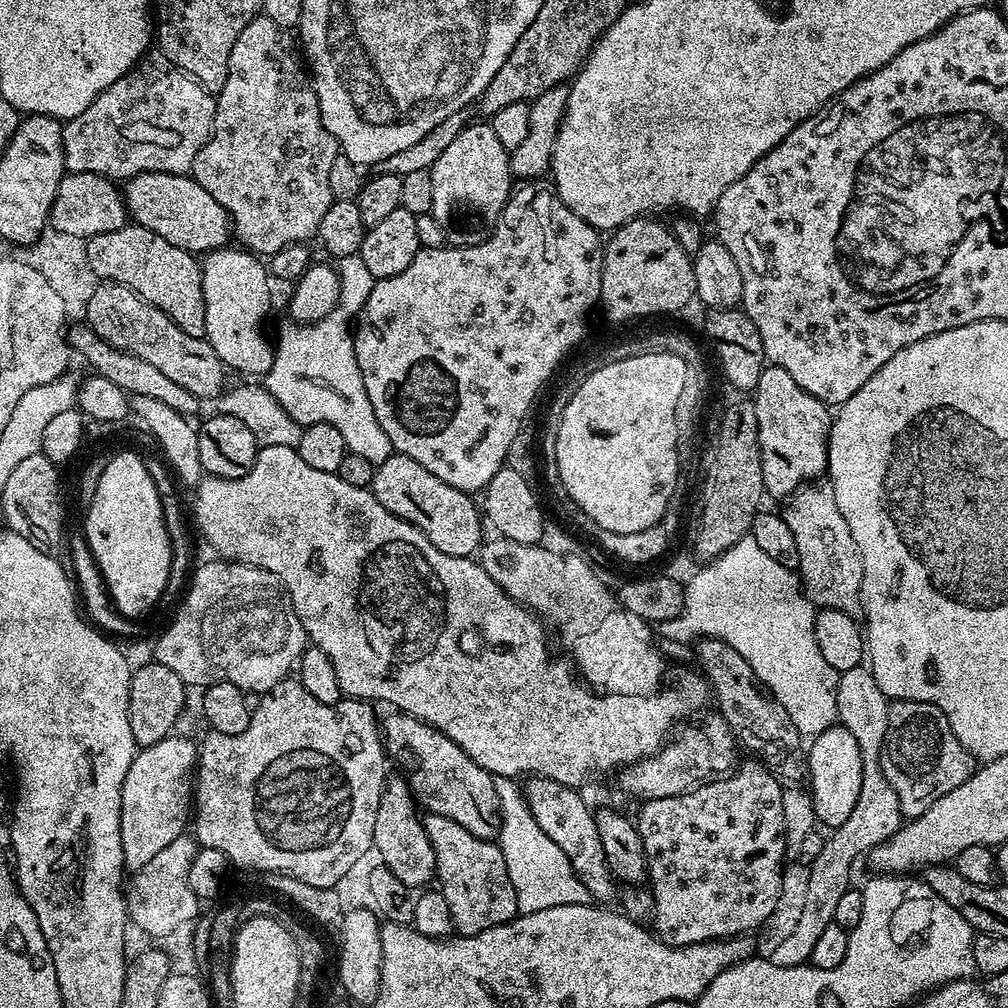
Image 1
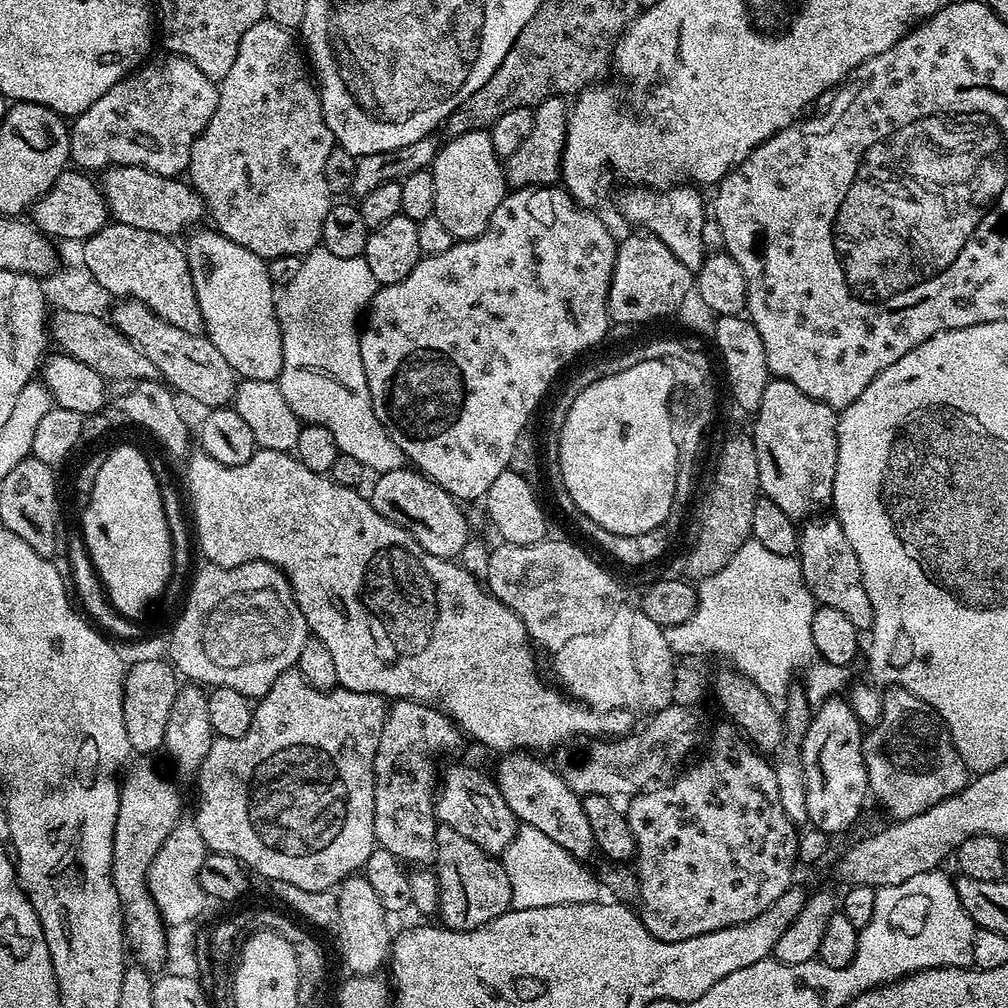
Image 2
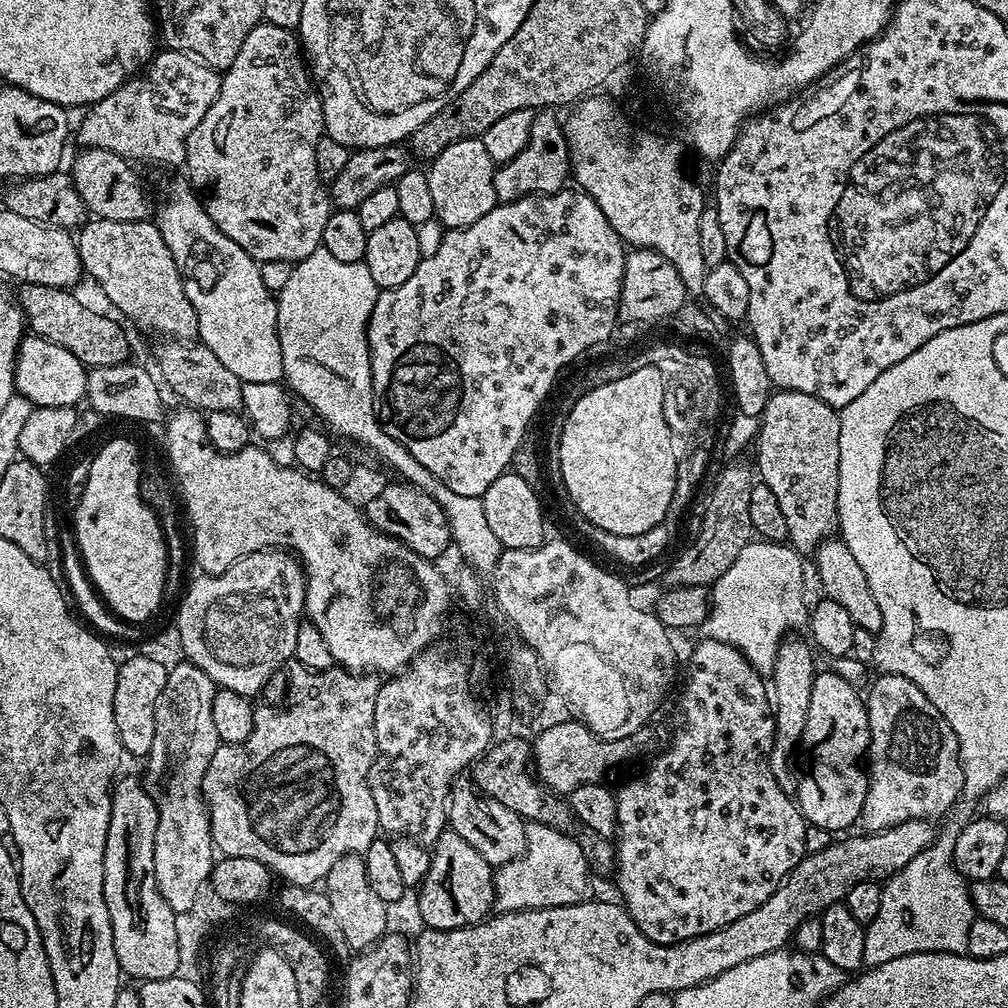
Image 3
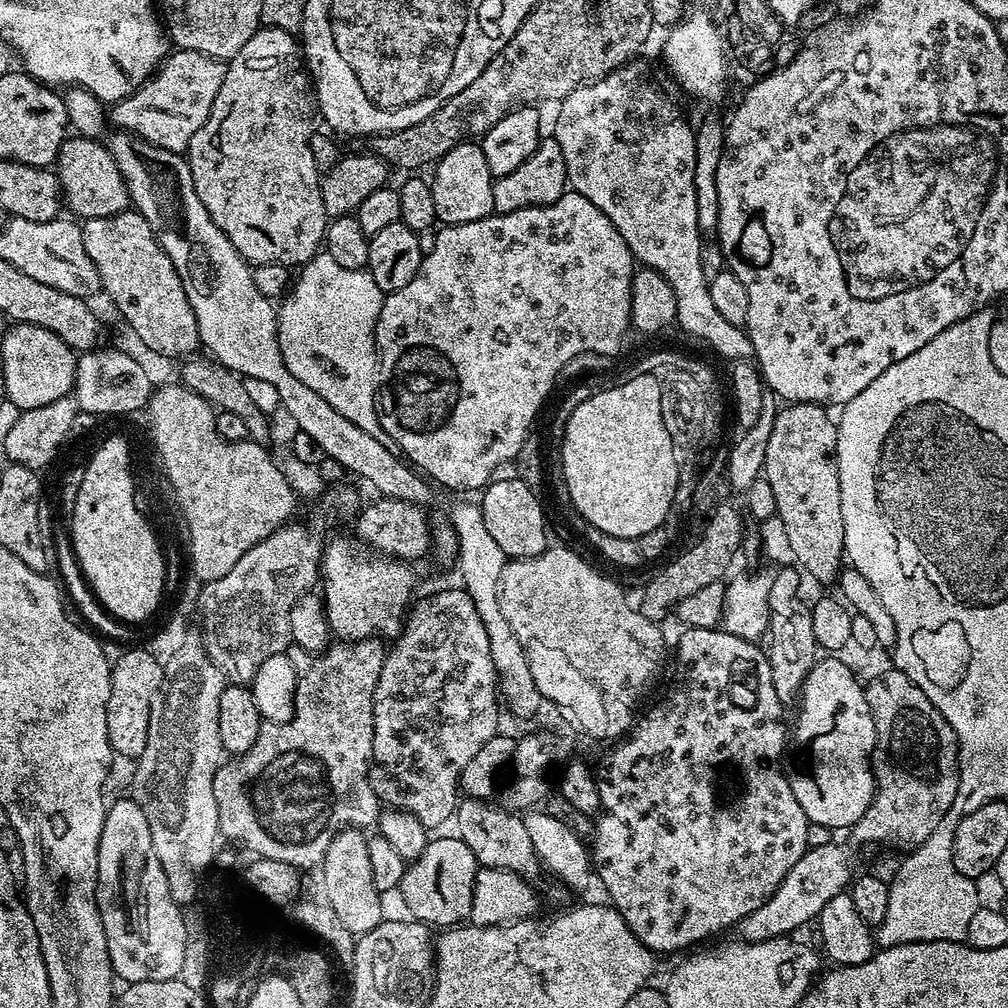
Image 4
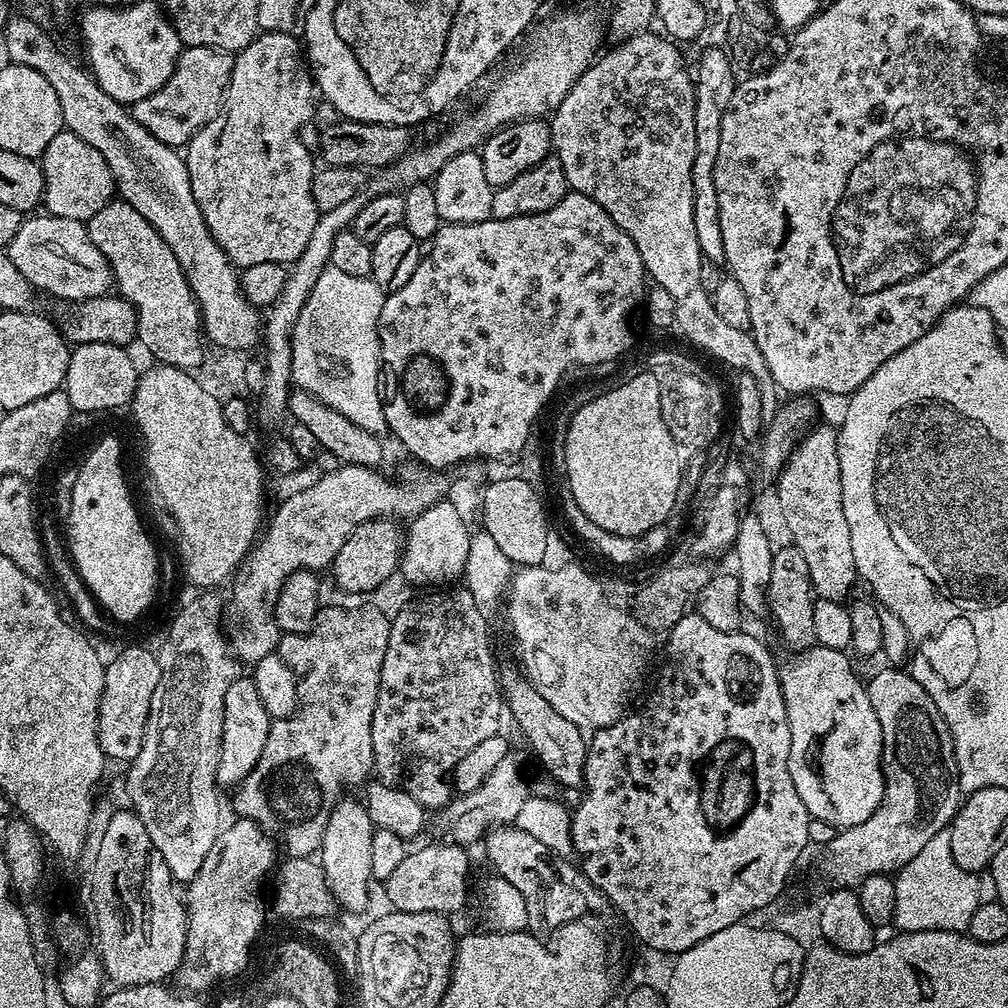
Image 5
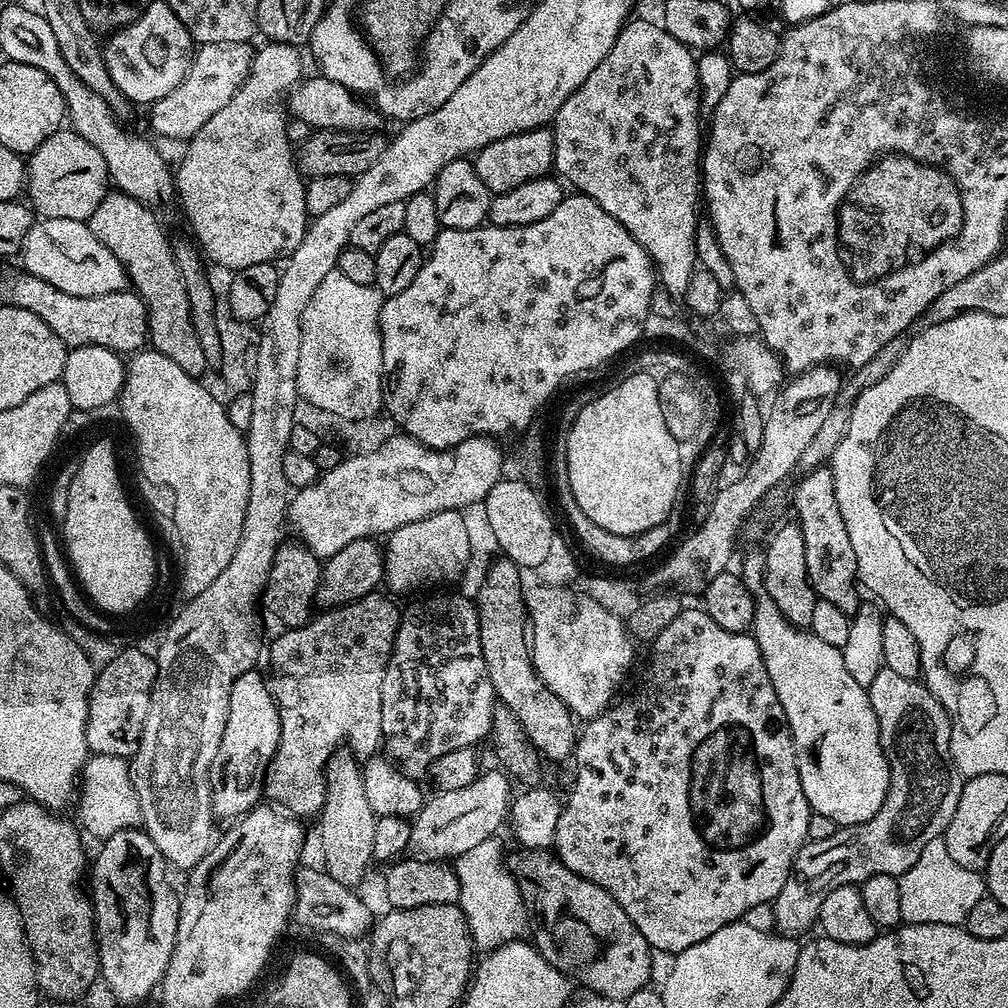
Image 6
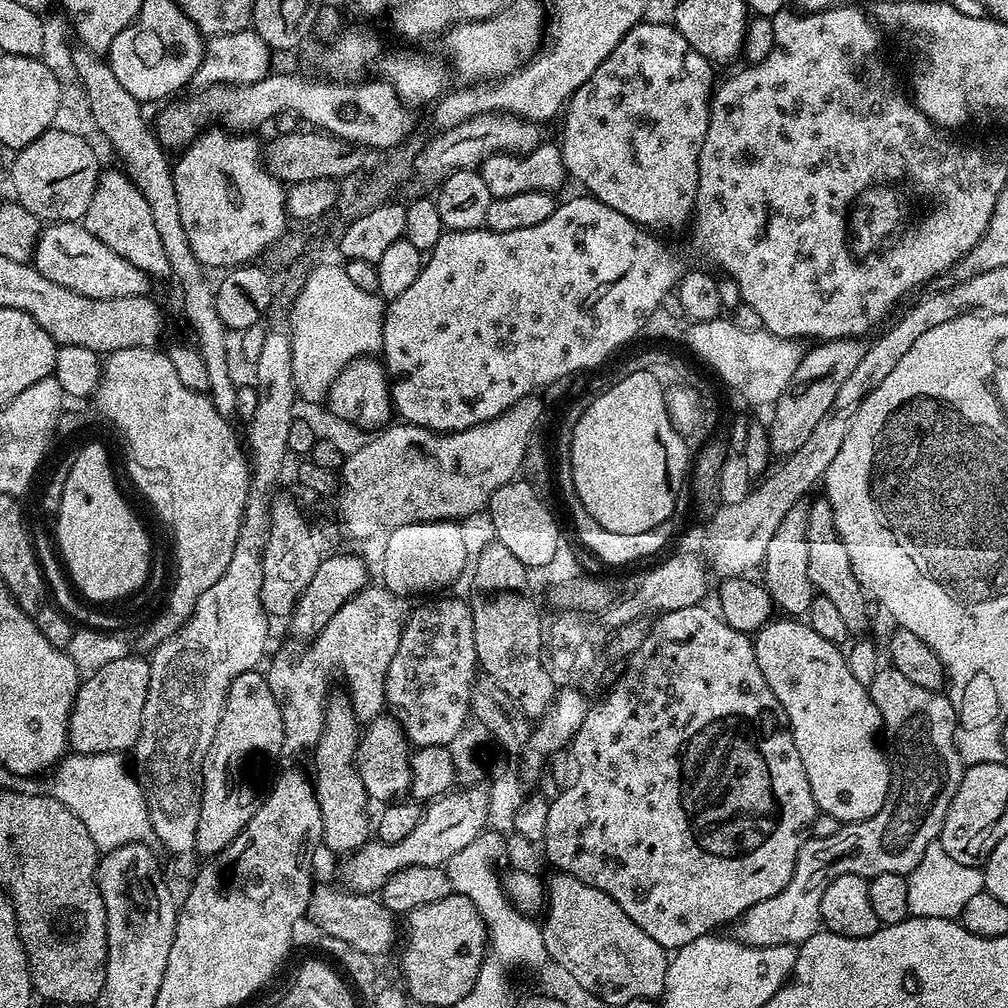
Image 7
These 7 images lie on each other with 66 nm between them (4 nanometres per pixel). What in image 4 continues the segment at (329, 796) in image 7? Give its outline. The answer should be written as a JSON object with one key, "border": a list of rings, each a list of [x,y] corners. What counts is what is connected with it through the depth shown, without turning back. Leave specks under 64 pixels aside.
{"border":[[[344,828],[330,842],[324,855],[324,892],[326,902],[342,918],[346,930],[359,938],[364,933],[374,930],[385,919],[382,894],[374,886],[374,874],[370,870],[370,850],[368,836],[358,828]]]}

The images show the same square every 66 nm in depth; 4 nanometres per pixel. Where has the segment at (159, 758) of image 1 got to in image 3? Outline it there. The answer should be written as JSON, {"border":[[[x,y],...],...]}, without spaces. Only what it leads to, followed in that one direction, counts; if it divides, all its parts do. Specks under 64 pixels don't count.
{"border":[[[132,776],[126,777],[125,780],[117,779],[114,787],[111,789],[111,793],[112,809],[110,810],[110,830],[106,830],[106,854],[104,855],[104,882],[102,890],[106,898],[106,910],[110,910],[110,926],[114,930],[114,954],[118,954],[121,973],[125,977],[133,976],[136,982],[170,978],[177,975],[179,970],[178,937],[175,930],[176,911],[168,905],[166,898],[162,898],[162,894],[158,890],[156,875],[154,874],[154,840],[156,838],[156,831],[158,830],[158,810],[156,809],[156,804],[152,801],[151,794],[148,793],[147,788],[144,787],[143,783],[137,777],[136,780]]]}

